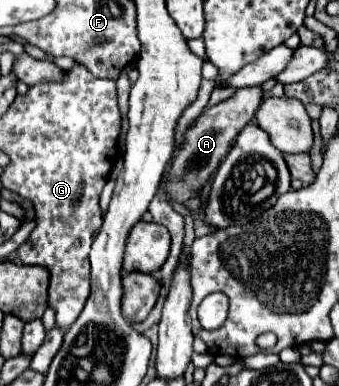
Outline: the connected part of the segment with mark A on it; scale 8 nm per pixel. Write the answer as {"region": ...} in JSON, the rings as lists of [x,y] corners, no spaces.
{"region":[[[260,85],[236,89],[236,93],[230,99],[226,99],[226,101],[222,101],[222,103],[206,109],[194,121],[194,125],[186,133],[184,147],[170,161],[170,167],[168,167],[168,181],[166,181],[164,187],[166,187],[166,193],[168,193],[170,201],[184,203],[194,191],[198,191],[202,185],[206,185],[210,181],[210,177],[218,169],[220,161],[228,155],[230,143],[252,121],[256,109],[260,107],[262,97],[264,97],[264,91],[262,91]]]}

